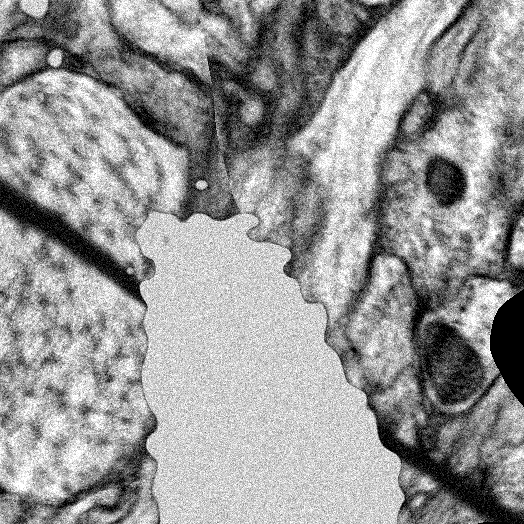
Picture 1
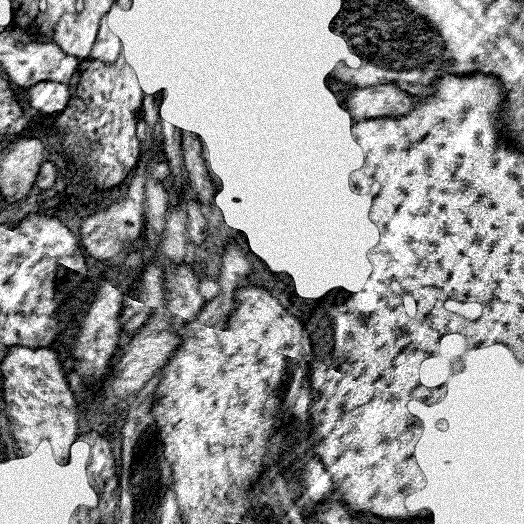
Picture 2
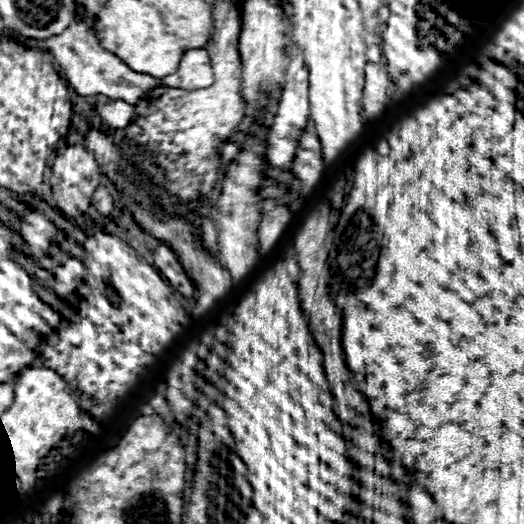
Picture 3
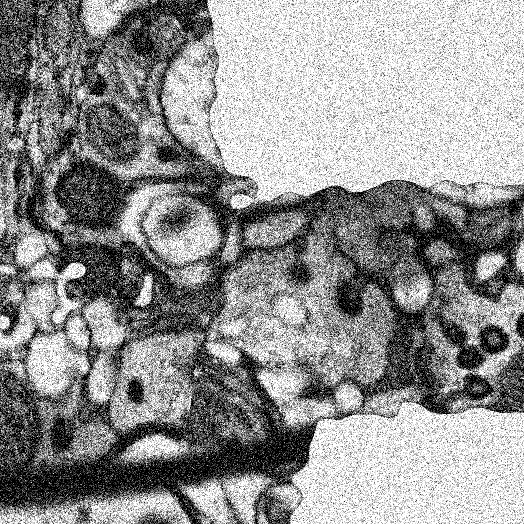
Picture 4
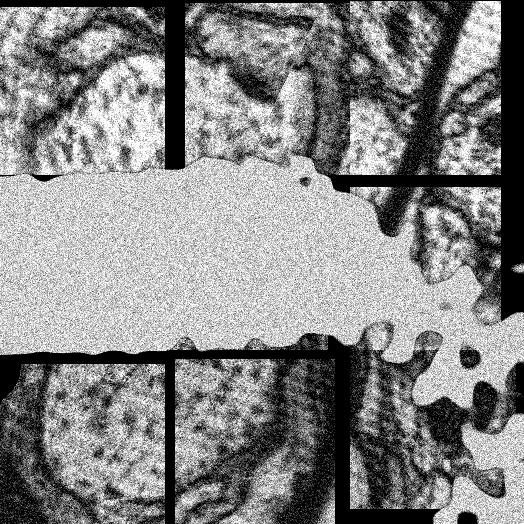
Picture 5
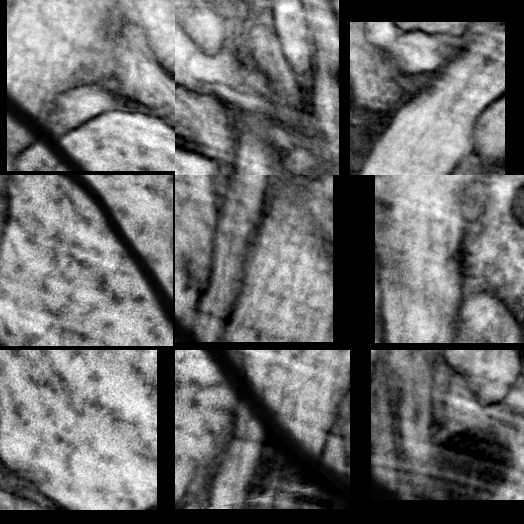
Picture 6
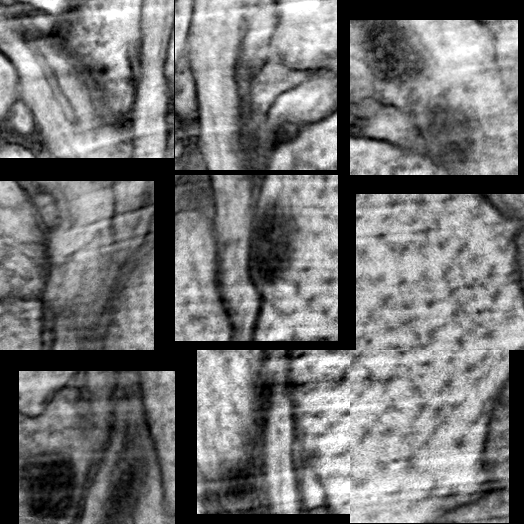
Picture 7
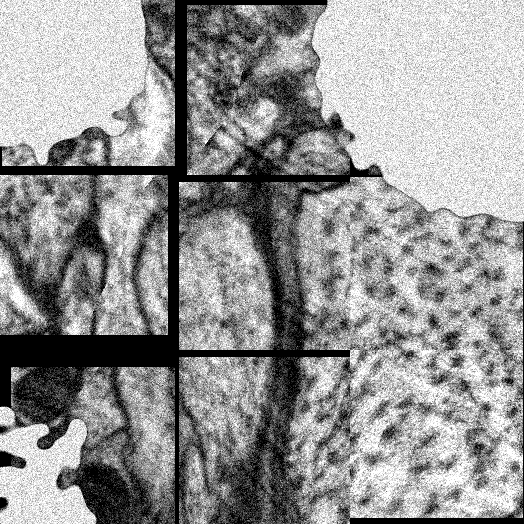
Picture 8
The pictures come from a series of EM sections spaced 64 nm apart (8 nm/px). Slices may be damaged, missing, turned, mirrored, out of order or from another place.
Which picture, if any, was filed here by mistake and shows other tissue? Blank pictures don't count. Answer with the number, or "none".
4

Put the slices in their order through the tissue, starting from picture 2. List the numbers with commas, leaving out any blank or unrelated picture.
2, 3, 7, 6, 1, 5, 8

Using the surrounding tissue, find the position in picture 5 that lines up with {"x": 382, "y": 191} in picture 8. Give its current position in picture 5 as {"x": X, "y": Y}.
{"x": 210, "y": 119}

